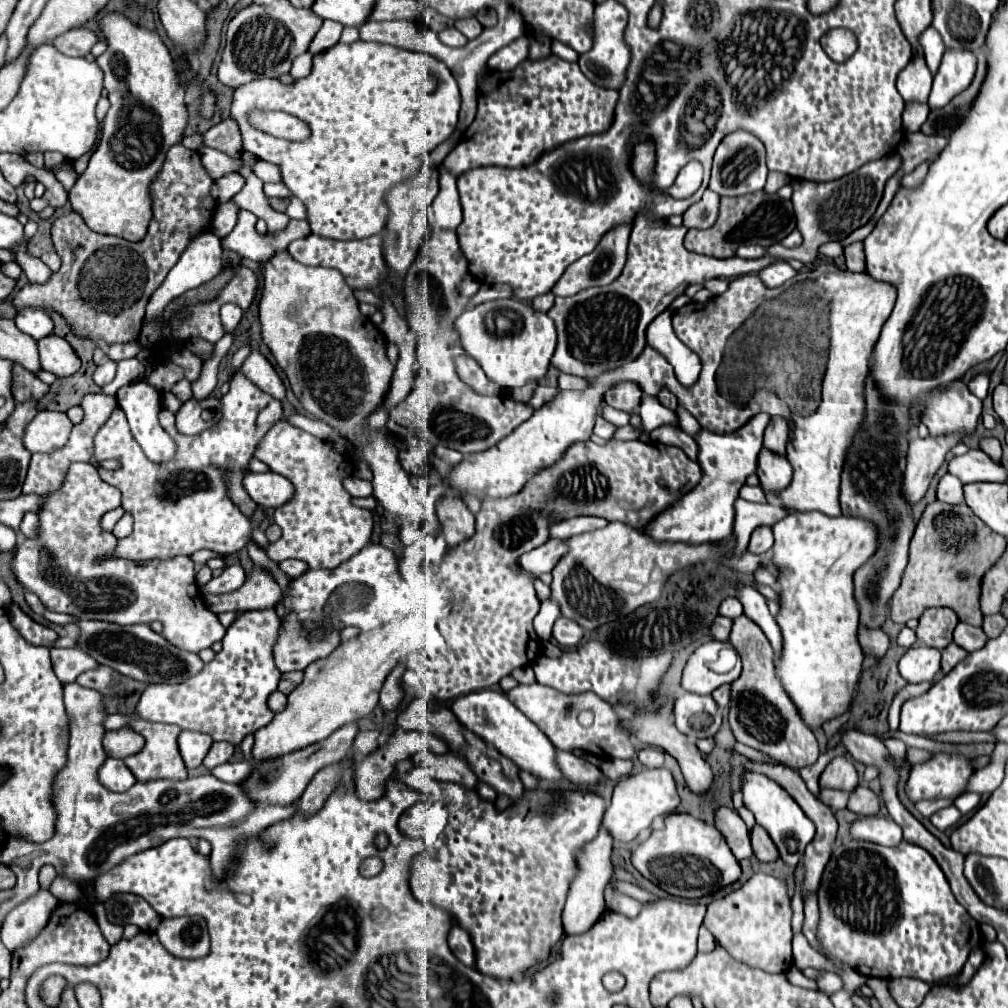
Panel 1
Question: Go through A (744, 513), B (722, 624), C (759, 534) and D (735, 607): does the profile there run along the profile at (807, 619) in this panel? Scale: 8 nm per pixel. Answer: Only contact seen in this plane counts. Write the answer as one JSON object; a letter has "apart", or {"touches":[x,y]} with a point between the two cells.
{"A":{"touches":[780,519]},"B":"apart","C":{"touches":[773,538]},"D":"apart"}

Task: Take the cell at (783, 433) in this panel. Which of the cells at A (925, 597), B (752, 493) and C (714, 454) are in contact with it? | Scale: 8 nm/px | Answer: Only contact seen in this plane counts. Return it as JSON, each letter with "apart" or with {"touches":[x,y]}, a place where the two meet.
{"A":"apart","B":"apart","C":{"touches":[764,430]}}

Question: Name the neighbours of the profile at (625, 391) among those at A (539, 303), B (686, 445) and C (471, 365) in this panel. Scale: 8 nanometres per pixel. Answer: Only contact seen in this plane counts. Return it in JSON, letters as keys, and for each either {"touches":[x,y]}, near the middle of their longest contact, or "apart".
{"A":"apart","B":"apart","C":"apart"}

